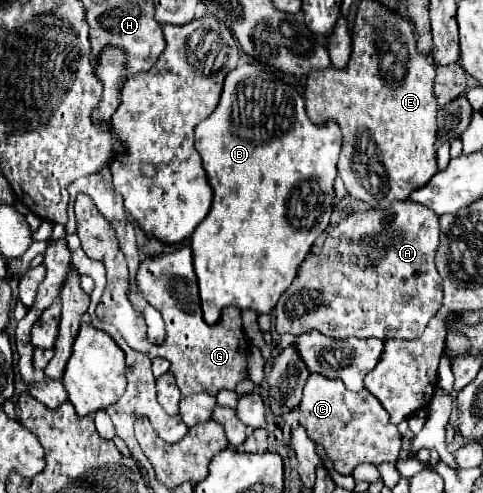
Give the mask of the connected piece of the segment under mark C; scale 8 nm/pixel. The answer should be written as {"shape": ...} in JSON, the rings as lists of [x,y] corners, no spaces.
{"shape":[[[312,373],[304,385],[298,413],[300,425],[306,429],[308,437],[316,445],[324,447],[340,475],[352,475],[360,463],[380,465],[386,461],[398,461],[402,435],[396,425],[390,423],[390,417],[380,401],[366,389],[360,393],[350,393],[340,379],[328,379],[320,373]]]}

